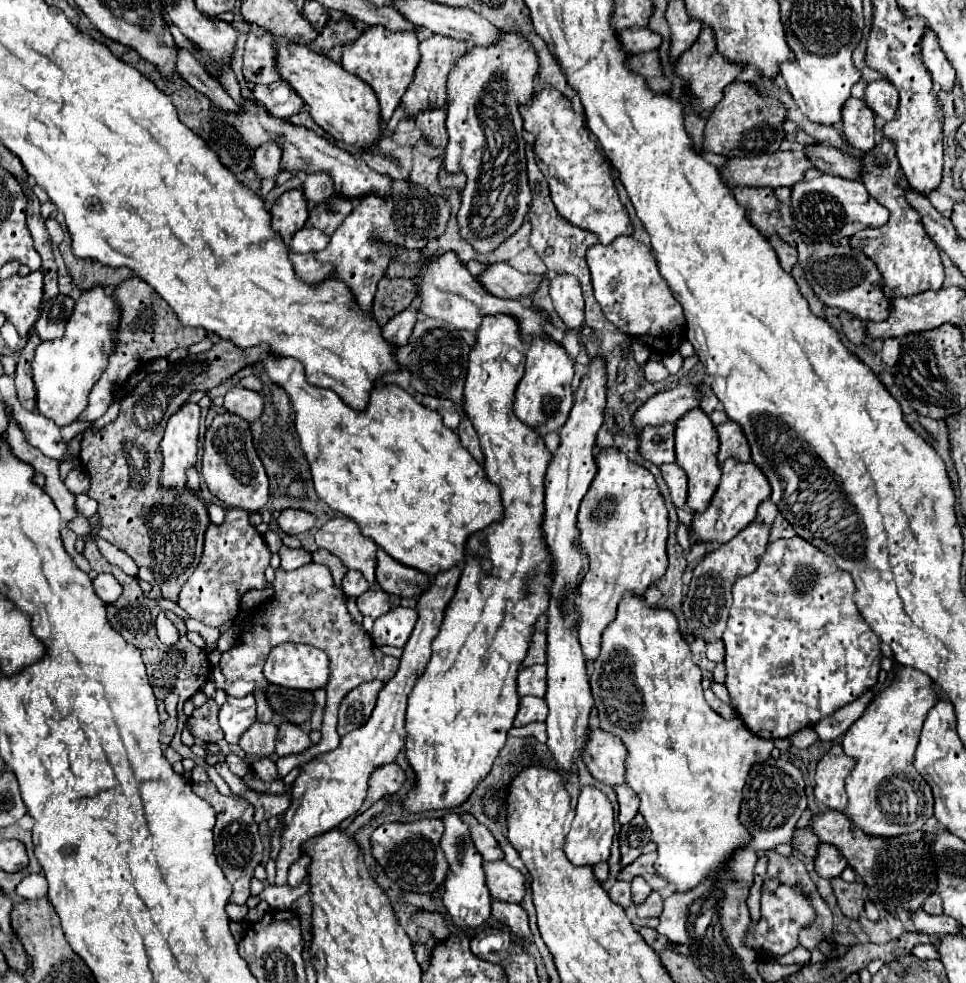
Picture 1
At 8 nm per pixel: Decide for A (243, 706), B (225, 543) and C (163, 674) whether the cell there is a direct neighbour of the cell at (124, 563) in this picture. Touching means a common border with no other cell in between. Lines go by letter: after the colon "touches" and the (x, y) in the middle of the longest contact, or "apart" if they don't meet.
A: apart
B: apart
C: touches (112, 562)

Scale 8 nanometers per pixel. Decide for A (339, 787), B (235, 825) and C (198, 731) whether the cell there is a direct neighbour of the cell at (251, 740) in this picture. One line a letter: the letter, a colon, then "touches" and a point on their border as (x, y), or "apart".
A: apart
B: apart
C: apart

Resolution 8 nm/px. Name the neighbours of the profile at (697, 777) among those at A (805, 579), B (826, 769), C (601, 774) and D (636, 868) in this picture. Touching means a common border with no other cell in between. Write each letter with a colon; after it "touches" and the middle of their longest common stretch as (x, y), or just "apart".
A: touches (753, 732)
B: apart
C: touches (624, 747)
D: touches (655, 869)

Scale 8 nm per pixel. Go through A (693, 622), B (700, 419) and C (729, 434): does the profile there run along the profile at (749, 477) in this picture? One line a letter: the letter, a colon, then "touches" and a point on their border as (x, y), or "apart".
A: touches (737, 533)
B: touches (713, 493)
C: touches (735, 460)

